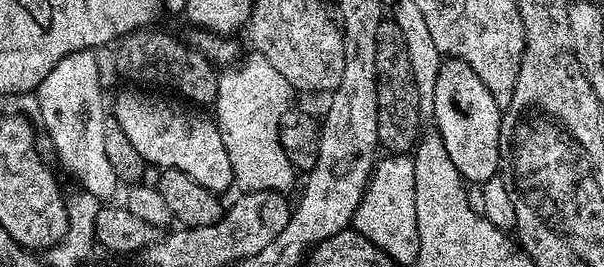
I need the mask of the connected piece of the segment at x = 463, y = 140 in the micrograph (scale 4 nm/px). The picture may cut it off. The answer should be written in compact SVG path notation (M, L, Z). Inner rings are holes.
M451 58L441 63L432 91L435 131L446 146L446 154L450 154L465 181L480 185L491 181L500 168L500 152L502 156L502 108L496 96L486 90L482 78L466 62Z

